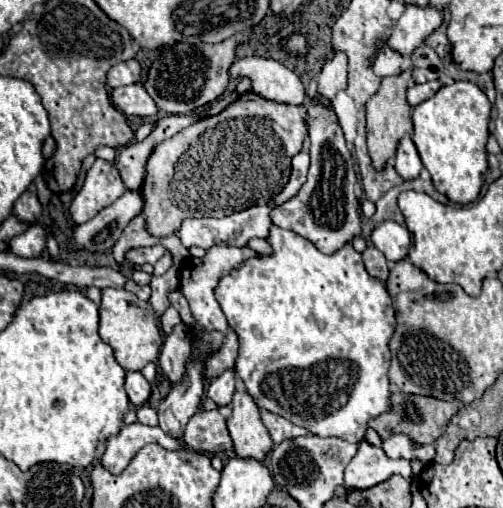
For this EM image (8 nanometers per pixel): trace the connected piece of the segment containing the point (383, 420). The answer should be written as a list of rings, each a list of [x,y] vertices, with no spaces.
[[[392,394],[392,408],[386,414],[380,414],[378,418],[374,418],[368,426],[374,428],[380,438],[388,438],[392,434],[406,434],[408,438],[412,438],[416,444],[430,444],[434,442],[438,436],[444,434],[446,424],[450,422],[450,418],[458,412],[460,402],[458,400],[438,400],[438,398],[428,398],[428,396],[412,396],[412,394]]]

